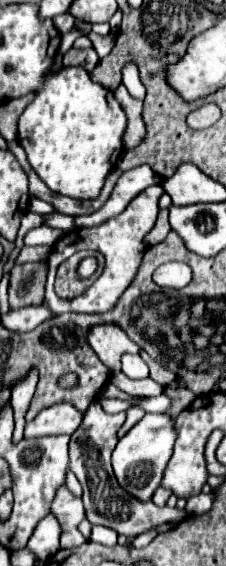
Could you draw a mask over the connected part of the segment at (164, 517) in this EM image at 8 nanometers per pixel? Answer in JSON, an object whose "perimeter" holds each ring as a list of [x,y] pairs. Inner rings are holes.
{"perimeter":[[[94,400],[94,402],[90,402],[88,410],[82,414],[84,414],[84,420],[80,422],[80,428],[76,428],[76,432],[70,436],[70,470],[76,474],[76,478],[82,484],[82,490],[84,490],[82,502],[86,508],[86,518],[92,524],[108,526],[128,538],[138,536],[140,532],[146,532],[148,528],[156,528],[160,524],[184,520],[184,516],[186,516],[184,510],[176,510],[176,508],[168,508],[168,506],[158,508],[152,502],[140,502],[118,486],[114,472],[112,472],[110,454],[118,442],[116,432],[124,424],[126,412],[106,414],[100,406],[100,400]]]}

